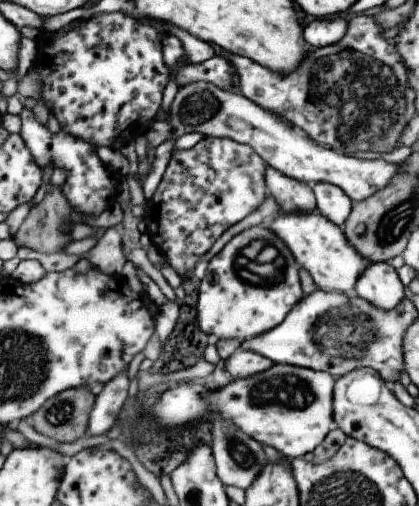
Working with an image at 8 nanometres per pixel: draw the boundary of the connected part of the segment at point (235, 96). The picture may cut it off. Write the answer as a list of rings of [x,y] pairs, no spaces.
[[[195,82],[180,86],[178,92],[171,104],[169,110],[169,122],[166,124],[172,133],[169,140],[164,141],[155,148],[156,155],[152,163],[151,170],[143,180],[142,192],[144,192],[145,200],[148,202],[152,195],[157,191],[158,183],[161,181],[168,161],[170,160],[172,147],[176,139],[191,132],[199,132],[204,137],[222,137],[231,138],[239,143],[248,144],[259,154],[266,165],[279,170],[287,177],[305,182],[306,184],[314,185],[315,183],[325,182],[333,184],[341,188],[354,203],[360,202],[362,199],[368,198],[373,192],[377,192],[386,186],[386,183],[396,174],[400,164],[387,163],[384,160],[366,160],[355,157],[338,155],[332,149],[318,145],[313,141],[302,129],[284,122],[280,116],[258,106],[249,98],[246,98],[242,93],[234,89],[221,89],[209,82]]]

